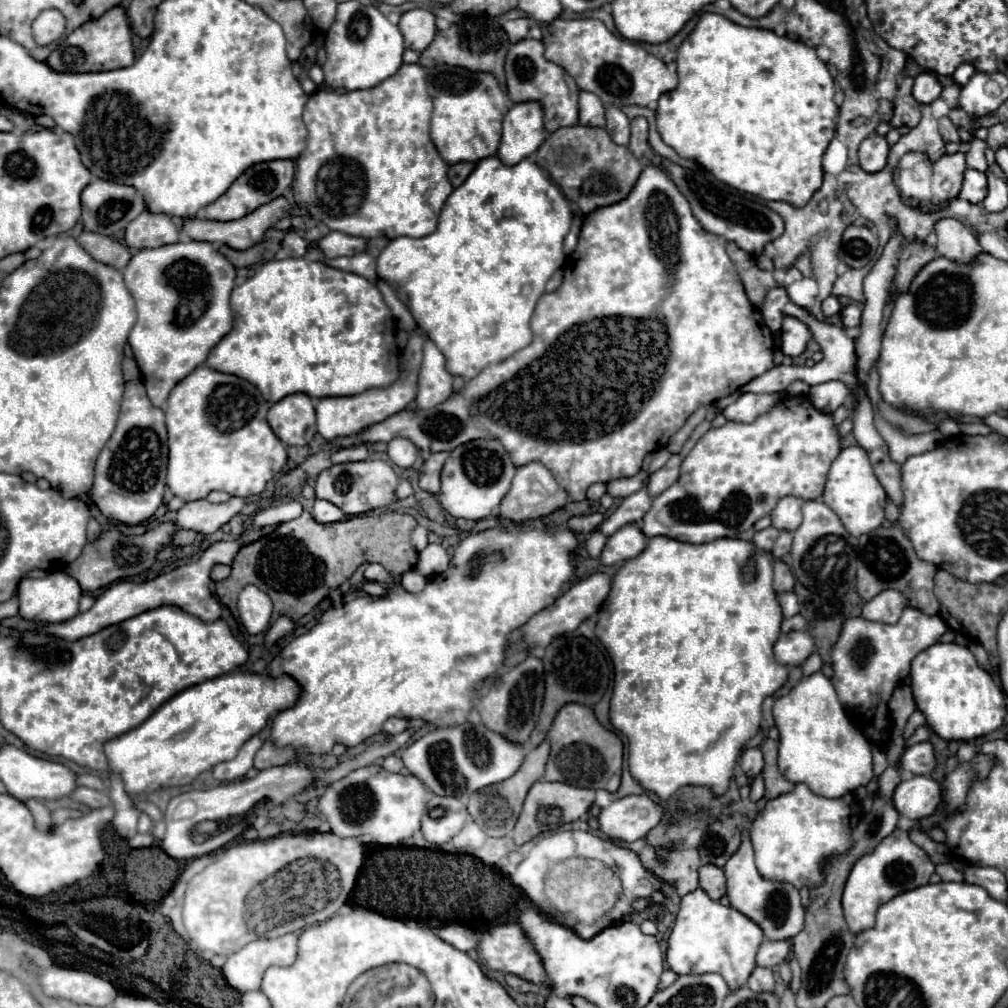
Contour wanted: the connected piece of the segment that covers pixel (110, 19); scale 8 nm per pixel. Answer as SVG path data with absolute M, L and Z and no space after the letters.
M112 7L106 15L86 21L82 27L72 31L66 41L58 43L58 47L48 55L46 65L58 73L92 73L92 71L112 71L130 67L134 63L132 51L132 31L126 21L126 13L122 7Z

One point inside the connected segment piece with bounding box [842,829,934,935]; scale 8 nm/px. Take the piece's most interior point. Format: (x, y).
(897, 865)

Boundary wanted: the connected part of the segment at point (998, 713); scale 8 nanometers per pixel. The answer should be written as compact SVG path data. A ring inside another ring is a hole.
M934 643L912 659L912 693L934 733L946 741L972 741L996 731L1006 715L1006 697L990 673L980 669L968 647Z

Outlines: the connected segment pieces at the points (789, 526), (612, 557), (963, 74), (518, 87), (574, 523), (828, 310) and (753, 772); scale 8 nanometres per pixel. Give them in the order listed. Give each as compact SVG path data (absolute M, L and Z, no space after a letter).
M782 497L770 513L772 527L780 531L794 531L802 523L802 499L800 497Z
M634 523L626 525L608 537L608 543L600 555L600 563L614 565L614 563L628 561L642 553L644 543L646 543L646 537L638 529L638 525L634 525Z
M964 63L964 65L960 65L960 67L954 71L952 79L954 79L954 83L956 83L956 85L964 87L964 85L968 83L968 79L970 79L974 73L976 73L976 71L974 71L974 67L972 67L970 63Z
M522 39L514 43L506 57L506 85L508 97L512 103L522 101L538 101L544 105L546 127L554 131L558 127L568 127L578 123L578 101L572 99L570 89L564 81L564 69L544 57L544 45L536 39Z
M592 513L592 515L582 515L582 517L572 517L568 519L568 527L574 531L574 533L582 533L582 535L588 535L592 531L598 529L598 525L602 523L602 515L600 513Z
M830 295L830 297L826 297L824 301L822 301L822 313L826 315L826 317L830 317L830 315L836 315L836 313L840 313L840 303L838 303L838 299L834 297L834 295Z
M746 749L740 757L740 767L746 773L746 777L756 777L764 767L764 759L762 759L760 749Z

